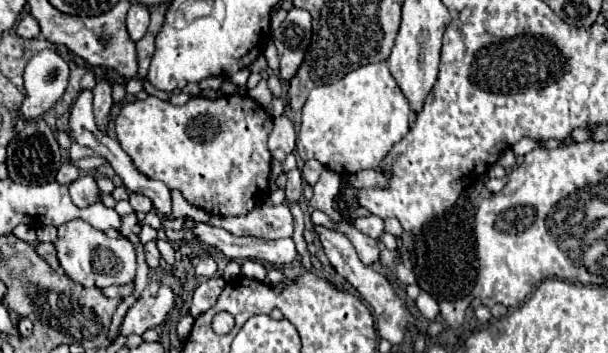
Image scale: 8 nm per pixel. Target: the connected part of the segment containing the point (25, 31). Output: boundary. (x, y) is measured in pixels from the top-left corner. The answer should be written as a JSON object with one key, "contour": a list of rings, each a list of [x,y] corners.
{"contour":[[[26,16],[24,20],[20,20],[20,24],[16,26],[16,34],[22,38],[38,38],[40,36],[40,26],[36,22],[34,16]]]}

